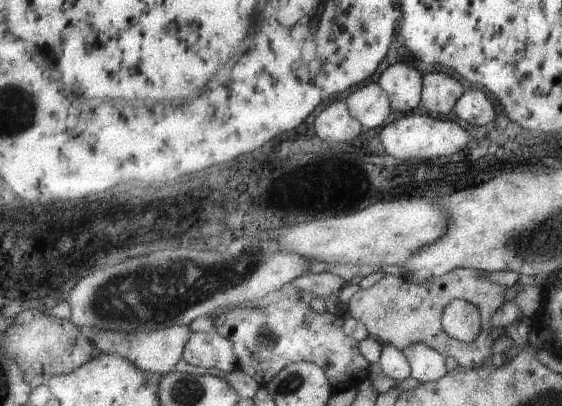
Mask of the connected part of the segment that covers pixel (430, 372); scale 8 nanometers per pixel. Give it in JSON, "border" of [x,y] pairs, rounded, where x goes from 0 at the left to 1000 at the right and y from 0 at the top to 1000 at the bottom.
{"border":[[[733,845],[717,862],[731,906],[731,929],[746,941],[783,936],[799,914],[792,877],[754,845]]]}

